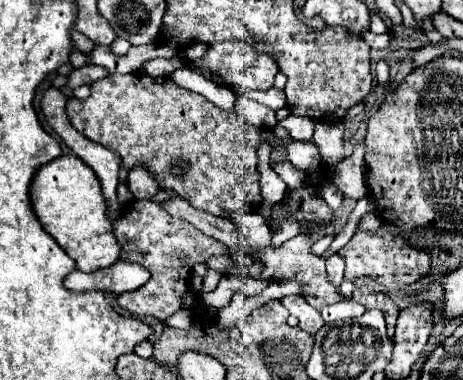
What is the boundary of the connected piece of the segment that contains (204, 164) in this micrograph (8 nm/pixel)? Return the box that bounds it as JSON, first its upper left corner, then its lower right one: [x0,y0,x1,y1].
[66,72,278,218]

